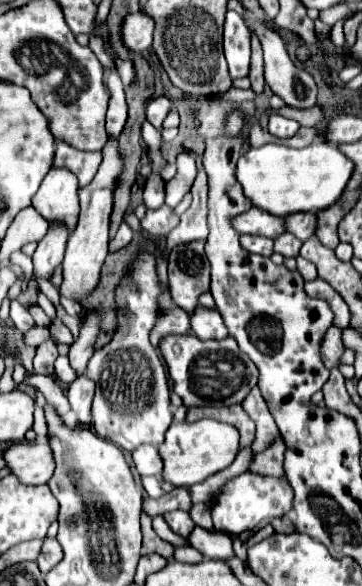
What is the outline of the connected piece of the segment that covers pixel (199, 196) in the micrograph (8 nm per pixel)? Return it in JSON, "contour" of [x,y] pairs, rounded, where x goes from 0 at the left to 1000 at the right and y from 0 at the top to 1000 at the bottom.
{"contour":[[[555,287],[544,294],[544,304],[539,304],[539,314],[528,321],[528,334],[533,334],[533,345],[522,352],[522,358],[500,369],[500,379],[494,386],[483,386],[467,403],[461,403],[461,427],[450,430],[461,437],[461,430],[500,416],[500,413],[533,413],[533,410],[555,410],[555,406],[572,406],[572,297],[566,290]]]}

